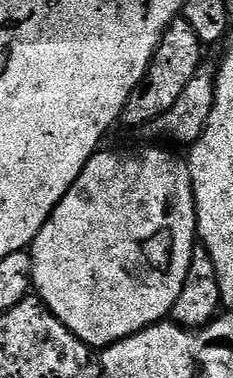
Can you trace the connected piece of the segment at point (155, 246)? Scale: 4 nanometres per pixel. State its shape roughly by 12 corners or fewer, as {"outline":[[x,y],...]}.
{"outline":[[98,151],[32,241],[80,341],[163,322],[198,243],[192,172]]}

